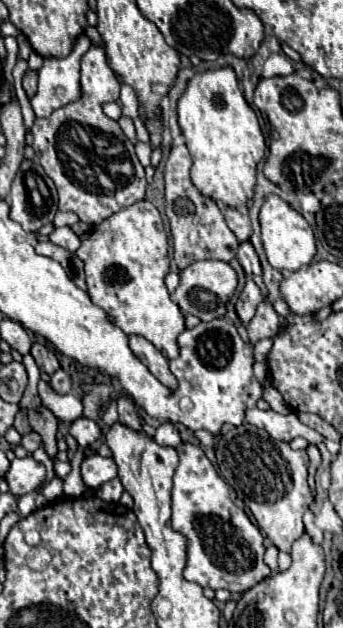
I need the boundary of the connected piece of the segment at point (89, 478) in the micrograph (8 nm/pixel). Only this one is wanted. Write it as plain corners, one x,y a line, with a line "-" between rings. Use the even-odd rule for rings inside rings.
98,453
82,461
82,479
90,489
98,489
102,483
114,479
116,473
118,473
116,463

